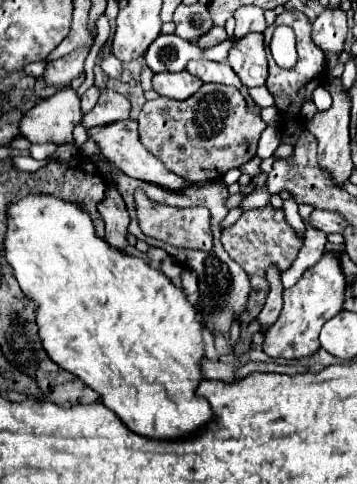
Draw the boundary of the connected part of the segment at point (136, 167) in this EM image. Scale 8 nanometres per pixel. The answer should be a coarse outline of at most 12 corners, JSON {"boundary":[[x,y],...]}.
{"boundary":[[132,119],[88,129],[100,153],[126,175],[166,189],[186,179],[164,169]]}

